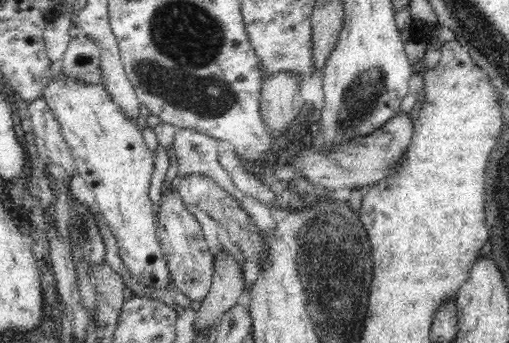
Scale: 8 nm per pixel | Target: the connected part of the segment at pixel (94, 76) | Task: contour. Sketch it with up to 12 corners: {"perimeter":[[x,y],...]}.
{"perimeter":[[80,29],[58,67],[82,83],[101,82],[99,46]]}

